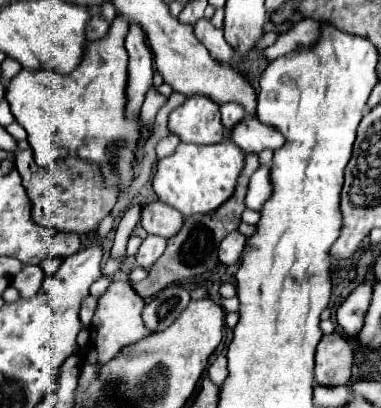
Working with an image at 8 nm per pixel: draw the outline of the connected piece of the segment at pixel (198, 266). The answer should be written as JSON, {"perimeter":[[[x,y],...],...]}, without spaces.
{"perimeter":[[[249,154],[245,160],[245,170],[241,172],[237,190],[233,194],[233,198],[229,198],[229,202],[225,202],[225,206],[221,206],[221,210],[217,210],[217,214],[195,214],[193,218],[185,218],[185,224],[181,228],[181,232],[175,238],[169,238],[167,250],[165,254],[147,270],[147,278],[141,282],[131,284],[133,290],[143,296],[143,298],[153,298],[155,294],[159,294],[163,288],[167,288],[171,282],[183,280],[183,278],[193,278],[199,274],[205,274],[209,270],[213,270],[217,266],[217,248],[221,244],[221,240],[229,234],[235,232],[241,224],[241,214],[245,210],[245,206],[241,206],[241,200],[247,194],[247,186],[249,186],[249,178],[251,174],[259,168],[257,156]]]}

